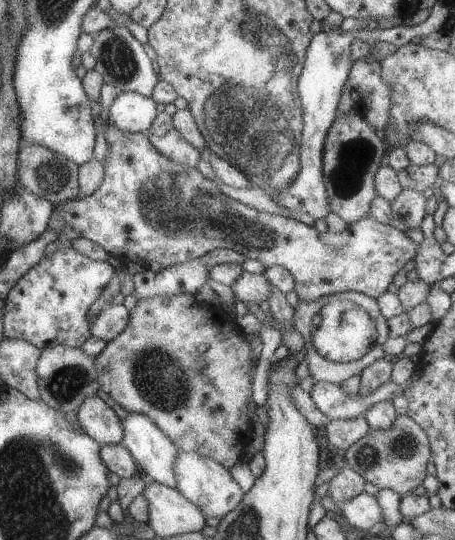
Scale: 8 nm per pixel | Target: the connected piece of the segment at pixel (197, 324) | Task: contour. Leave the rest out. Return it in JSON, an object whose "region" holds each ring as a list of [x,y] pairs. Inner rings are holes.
{"region":[[[175,294],[175,296],[153,296],[153,298],[143,298],[136,300],[135,307],[129,311],[127,326],[111,340],[105,343],[103,350],[94,358],[95,359],[95,380],[99,384],[99,390],[111,398],[111,400],[121,406],[123,410],[129,414],[143,414],[147,416],[177,449],[183,452],[193,452],[210,458],[229,470],[237,460],[241,458],[244,449],[249,444],[253,437],[253,426],[251,420],[247,416],[247,404],[251,400],[251,370],[257,362],[251,359],[251,348],[245,340],[245,336],[240,330],[240,327],[235,323],[234,318],[224,313],[220,307],[212,308],[199,304],[193,294]]]}

